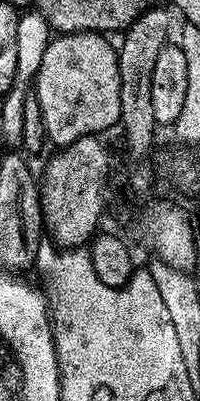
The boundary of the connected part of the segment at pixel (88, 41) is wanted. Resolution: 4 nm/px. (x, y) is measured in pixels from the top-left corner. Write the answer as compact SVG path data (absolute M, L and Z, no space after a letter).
M98 31L69 32L56 35L44 50L37 75L37 95L46 139L55 146L94 137L120 123L119 54L116 45L106 38Z

